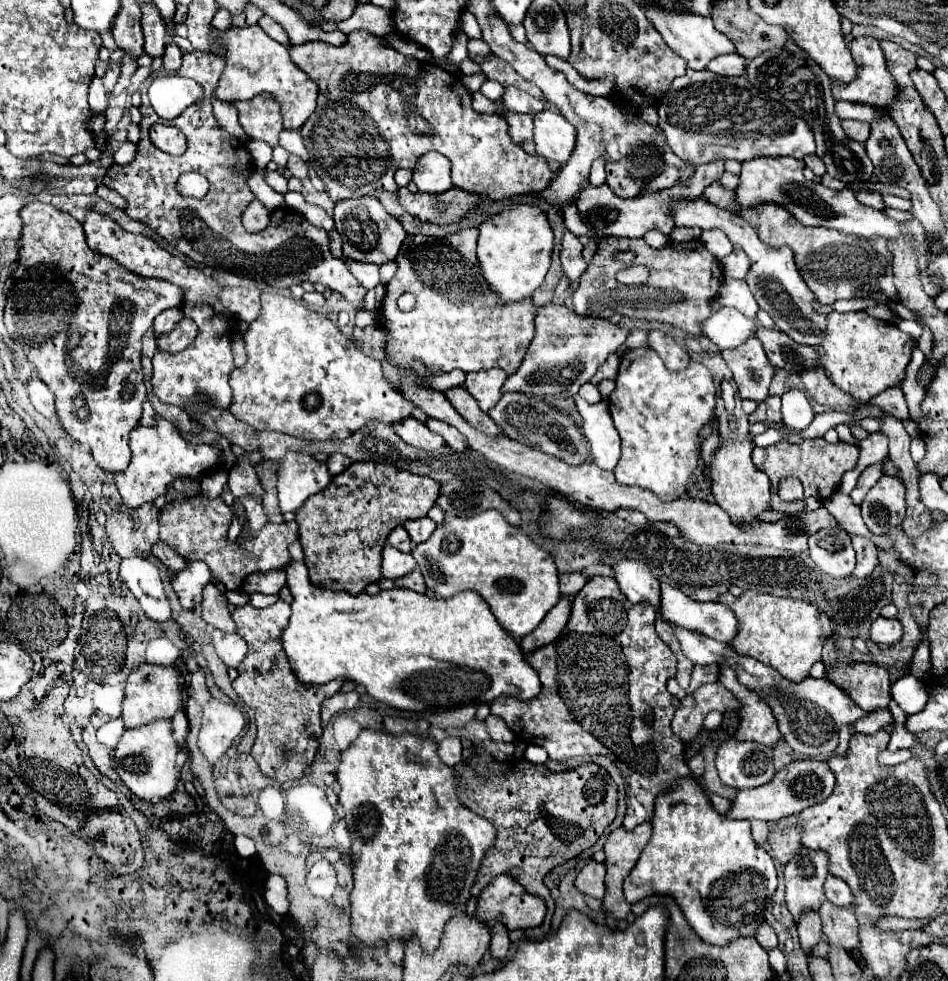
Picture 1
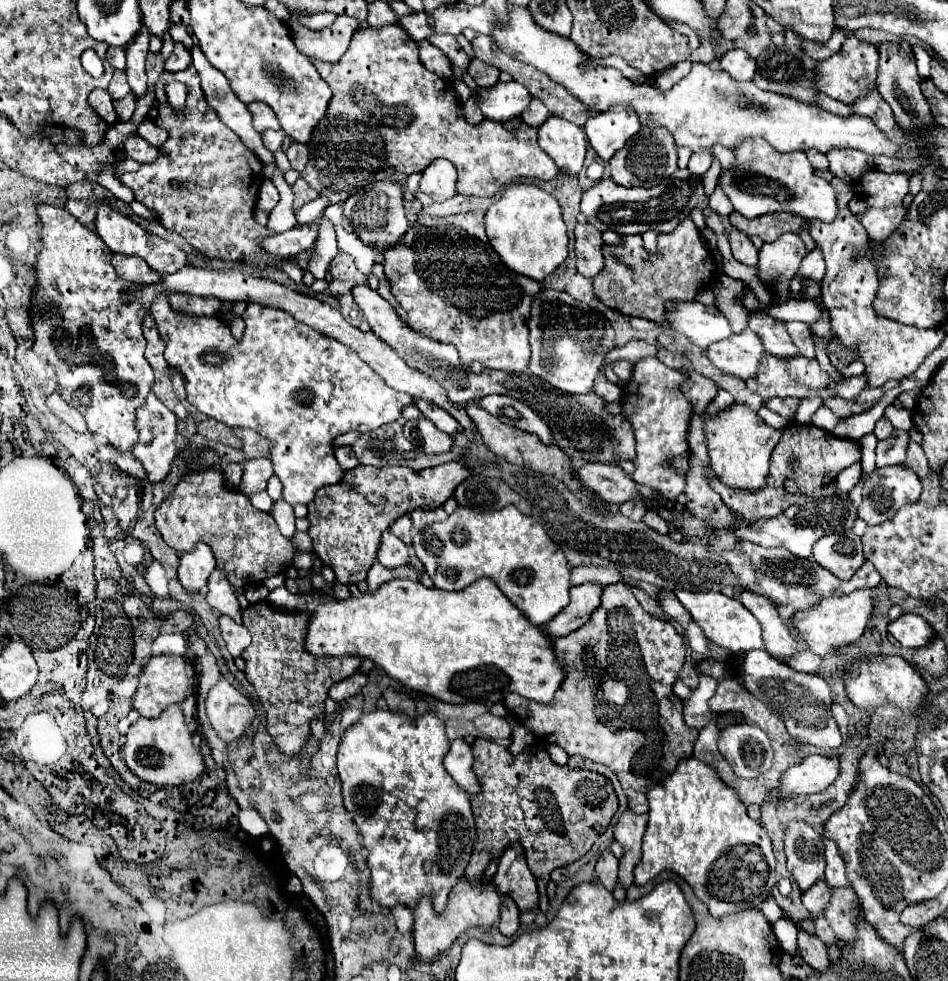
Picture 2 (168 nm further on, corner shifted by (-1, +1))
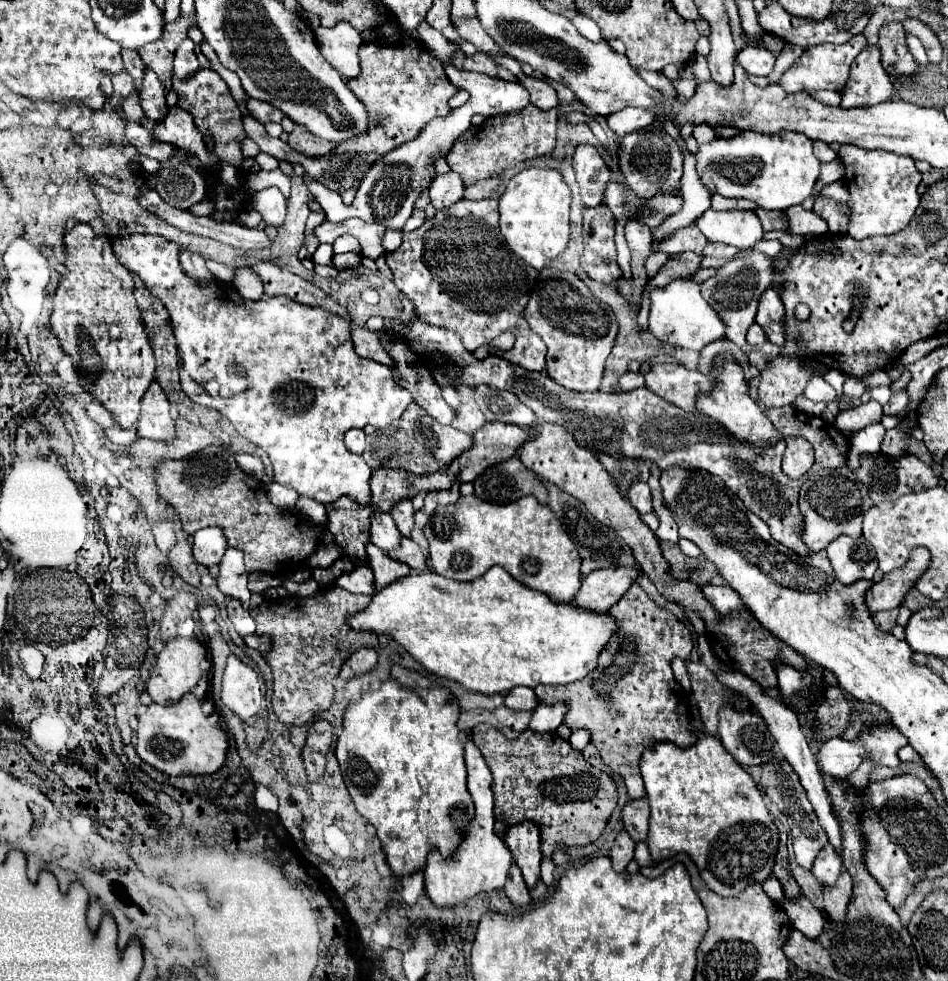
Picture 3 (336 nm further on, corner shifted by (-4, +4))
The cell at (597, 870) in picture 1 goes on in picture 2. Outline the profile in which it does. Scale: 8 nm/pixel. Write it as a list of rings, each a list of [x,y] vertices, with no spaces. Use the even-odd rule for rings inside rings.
[[[604,851],[596,863],[596,879],[608,889],[612,891],[616,885],[616,875],[618,875],[618,859],[610,853]]]

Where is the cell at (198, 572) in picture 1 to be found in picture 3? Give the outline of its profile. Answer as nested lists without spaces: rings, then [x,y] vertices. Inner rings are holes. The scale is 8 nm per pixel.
[[[207,526],[193,534],[193,556],[203,566],[219,564],[227,550],[227,538],[221,526]]]

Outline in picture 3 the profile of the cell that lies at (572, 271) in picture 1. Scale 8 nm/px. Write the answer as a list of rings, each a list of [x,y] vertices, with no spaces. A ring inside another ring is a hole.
[[[607,206],[583,208],[583,256],[581,268],[591,280],[611,284],[623,276],[617,264],[615,216]]]

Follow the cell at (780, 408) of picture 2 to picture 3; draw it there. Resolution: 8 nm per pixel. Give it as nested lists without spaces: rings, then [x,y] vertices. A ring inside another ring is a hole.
[[[849,376],[843,384],[843,393],[850,398],[860,398],[868,387],[859,379]]]

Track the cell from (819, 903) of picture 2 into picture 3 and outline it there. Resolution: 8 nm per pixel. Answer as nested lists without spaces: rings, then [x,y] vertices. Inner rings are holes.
[[[827,844],[815,858],[813,862],[813,874],[815,878],[823,884],[823,886],[833,886],[833,882],[837,880],[837,876],[841,874],[841,868],[843,868],[843,860],[841,860],[841,854],[831,846]]]

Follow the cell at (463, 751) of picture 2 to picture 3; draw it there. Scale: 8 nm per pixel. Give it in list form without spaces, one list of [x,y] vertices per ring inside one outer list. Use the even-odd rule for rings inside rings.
[[[467,740],[465,742],[465,762],[467,762],[467,788],[475,802],[475,818],[471,820],[471,826],[453,852],[453,858],[443,858],[439,850],[433,850],[427,856],[425,866],[425,890],[429,898],[439,906],[447,908],[453,904],[463,904],[467,898],[479,894],[479,892],[491,892],[491,890],[503,890],[505,874],[509,872],[509,866],[513,862],[513,856],[503,842],[503,838],[495,832],[495,814],[493,814],[493,790],[491,790],[491,770],[481,754],[481,750]]]

